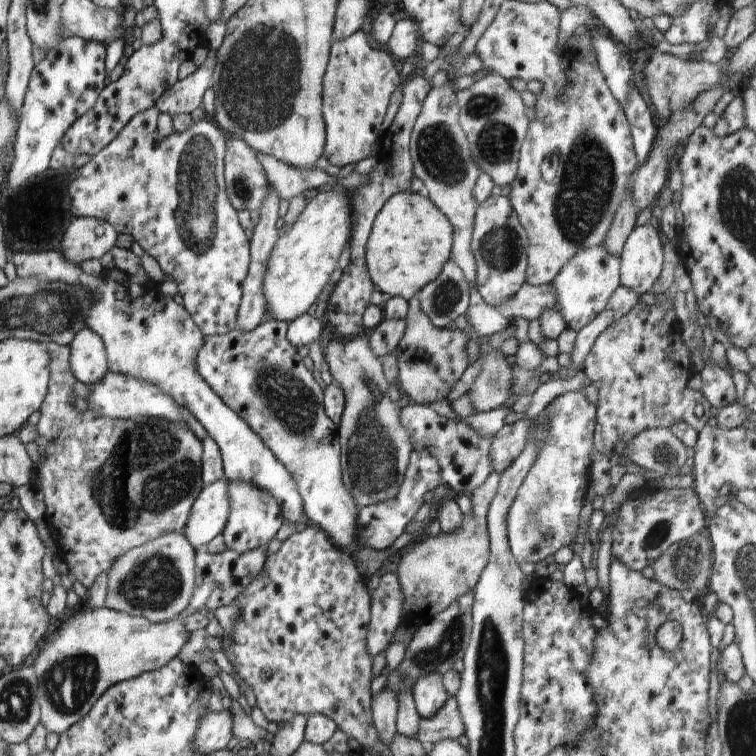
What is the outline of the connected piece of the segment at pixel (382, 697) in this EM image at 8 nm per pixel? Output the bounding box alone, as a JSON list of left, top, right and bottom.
[371,684,397,748]

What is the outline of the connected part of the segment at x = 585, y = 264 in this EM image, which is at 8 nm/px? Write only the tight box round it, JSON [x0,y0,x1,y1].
[551,244,620,331]

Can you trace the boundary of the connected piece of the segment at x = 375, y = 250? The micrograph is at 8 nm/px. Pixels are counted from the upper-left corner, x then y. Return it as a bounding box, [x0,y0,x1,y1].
[365,193,453,301]

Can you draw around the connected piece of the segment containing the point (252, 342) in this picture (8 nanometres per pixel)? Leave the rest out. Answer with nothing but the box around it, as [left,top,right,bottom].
[196,320,359,549]

